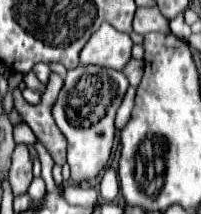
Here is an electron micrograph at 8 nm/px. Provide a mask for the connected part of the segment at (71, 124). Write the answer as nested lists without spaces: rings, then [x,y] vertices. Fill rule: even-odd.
[[[78,65],[70,69],[58,99],[52,105],[52,115],[68,141],[68,165],[72,181],[92,181],[106,167],[114,141],[114,117],[128,89],[128,79],[122,71],[98,65]]]

